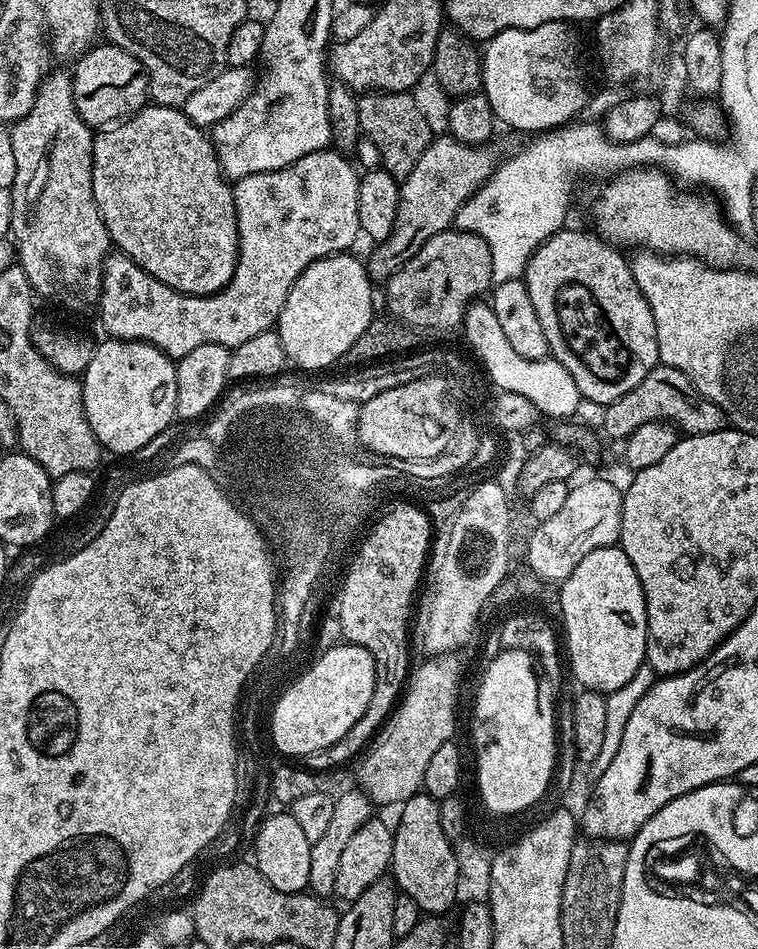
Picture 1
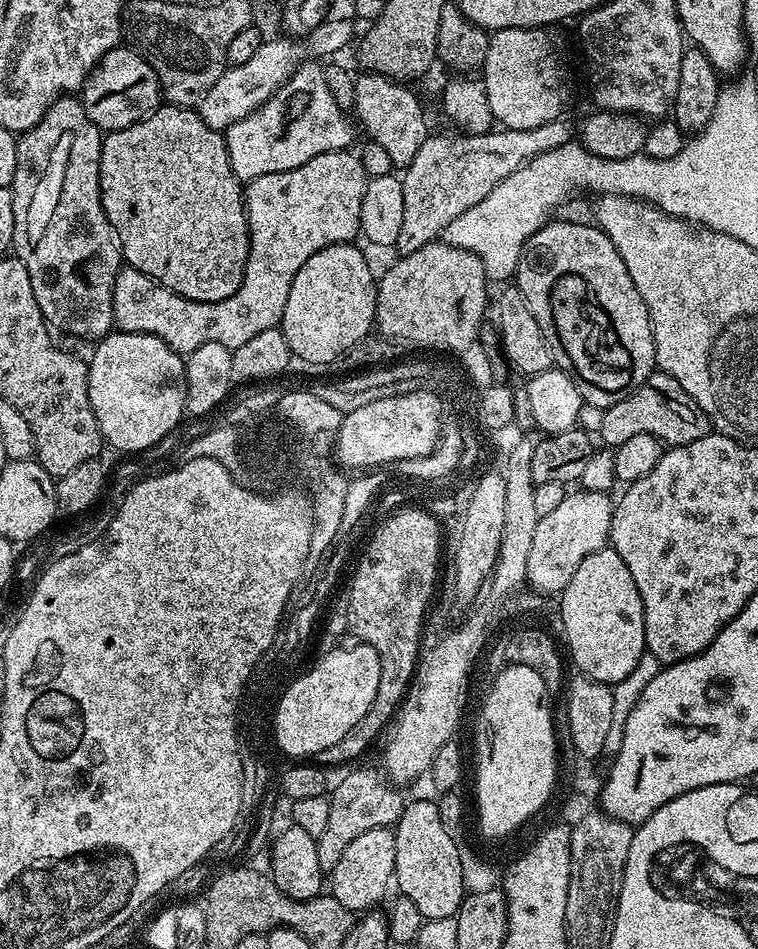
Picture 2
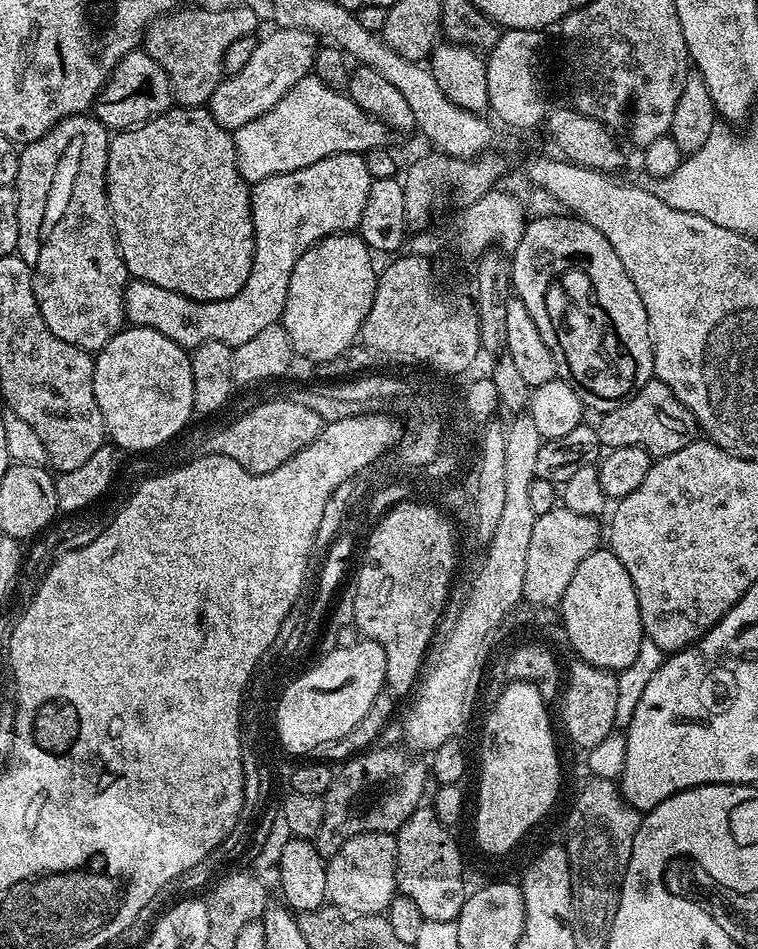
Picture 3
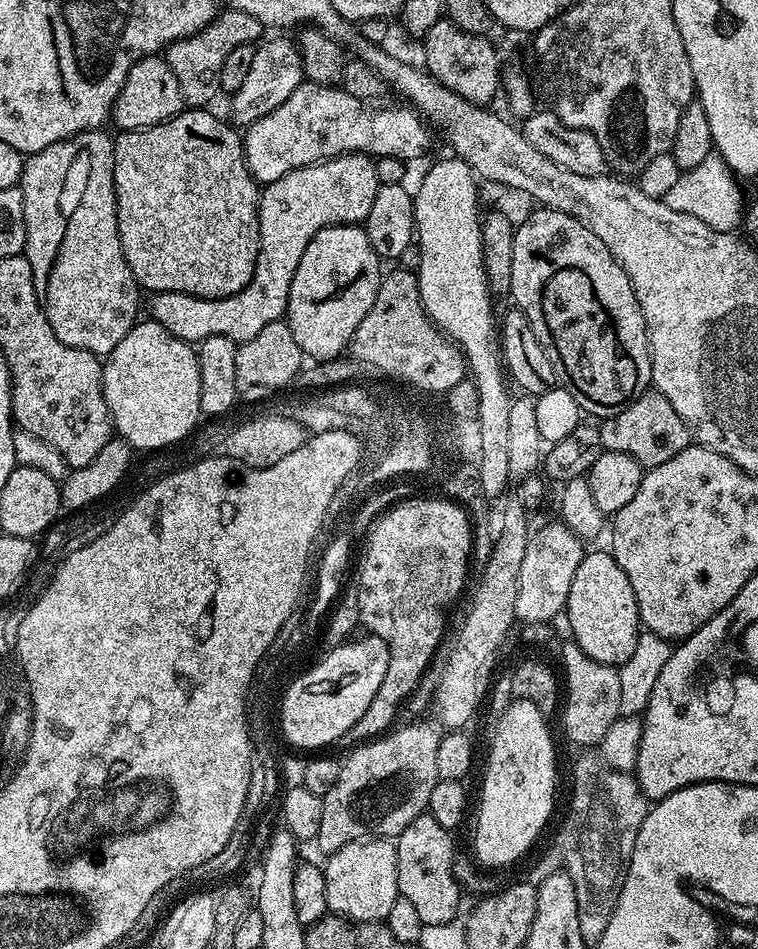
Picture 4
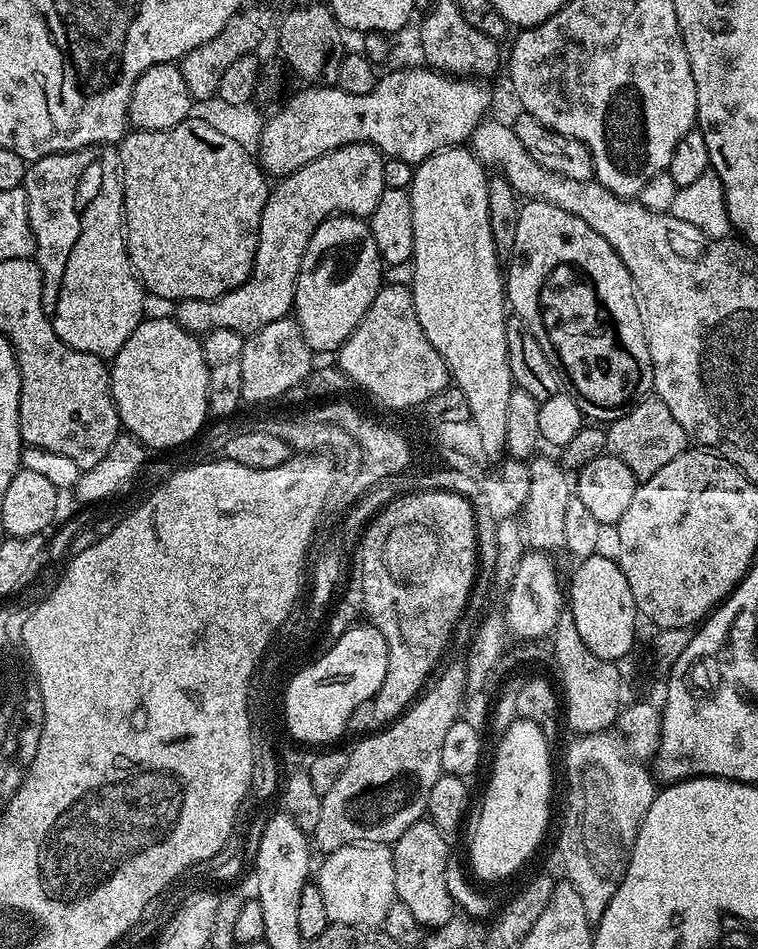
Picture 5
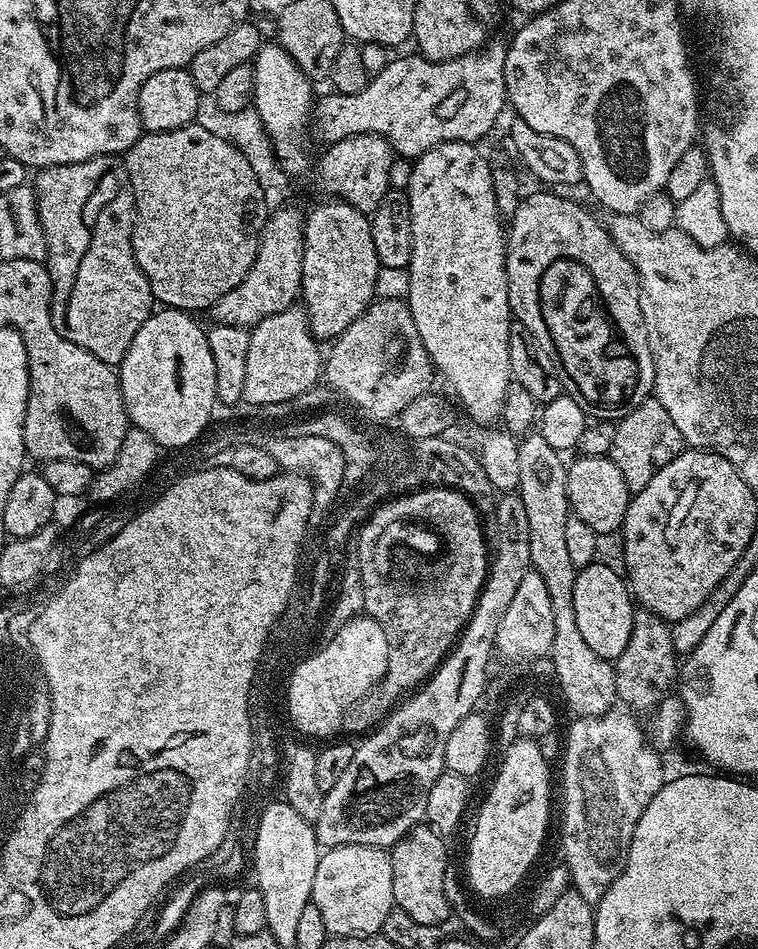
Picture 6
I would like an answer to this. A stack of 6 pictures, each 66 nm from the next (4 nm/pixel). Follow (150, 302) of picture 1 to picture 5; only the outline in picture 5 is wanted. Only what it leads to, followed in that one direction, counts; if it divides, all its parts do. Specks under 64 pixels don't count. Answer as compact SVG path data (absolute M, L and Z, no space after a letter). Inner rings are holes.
M351 144L342 146L338 150L330 150L330 154L322 154L322 158L314 158L314 162L277 179L274 187L269 191L268 201L262 210L260 241L256 247L252 273L248 275L247 282L213 300L179 301L175 305L176 323L193 334L214 330L234 330L241 334L251 334L262 330L262 326L270 326L270 322L285 319L293 311L292 299L296 289L296 279L309 238L312 237L317 226L330 216L343 214L361 218L371 217L374 206L378 206L378 198L382 198L385 189L382 178L385 159L385 156L372 144Z

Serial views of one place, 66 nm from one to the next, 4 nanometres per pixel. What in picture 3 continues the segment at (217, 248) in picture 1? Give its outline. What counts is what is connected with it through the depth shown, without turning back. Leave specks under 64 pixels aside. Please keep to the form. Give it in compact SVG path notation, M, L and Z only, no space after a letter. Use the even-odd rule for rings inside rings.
M173 106L158 118L148 120L136 128L117 131L108 142L108 161L106 162L106 194L108 209L112 215L112 226L116 230L116 245L120 247L120 257L128 267L129 277L145 280L154 286L162 286L162 290L174 290L191 300L225 300L234 298L242 286L246 286L246 278L250 278L252 259L256 249L254 238L254 222L252 221L252 194L247 180L242 178L238 170L236 157L236 141L229 129L218 126L208 113L207 107L190 108Z

